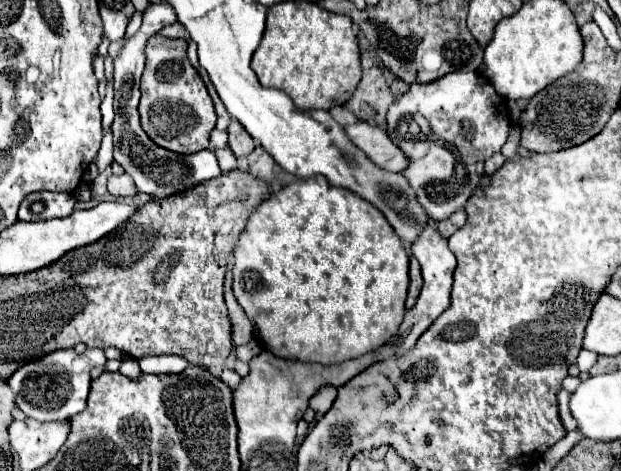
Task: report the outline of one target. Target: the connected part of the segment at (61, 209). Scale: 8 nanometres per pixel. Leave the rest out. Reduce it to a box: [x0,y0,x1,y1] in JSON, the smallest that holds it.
[18,190,76,222]

